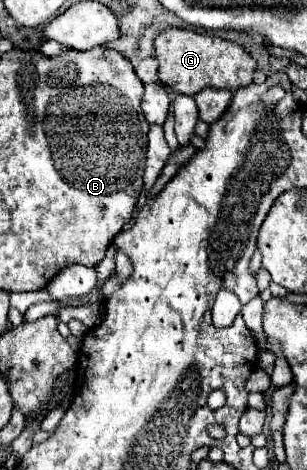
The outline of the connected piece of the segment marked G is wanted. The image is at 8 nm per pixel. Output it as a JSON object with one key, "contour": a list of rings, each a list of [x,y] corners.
{"contour":[[[166,29],[154,41],[154,55],[160,61],[160,83],[172,87],[182,95],[196,95],[206,87],[236,91],[252,83],[256,59],[252,59],[238,43],[224,41],[212,35],[200,35],[188,29]]]}

